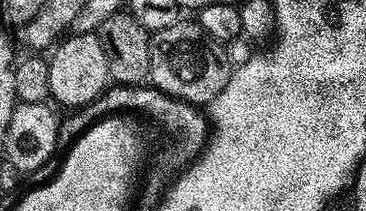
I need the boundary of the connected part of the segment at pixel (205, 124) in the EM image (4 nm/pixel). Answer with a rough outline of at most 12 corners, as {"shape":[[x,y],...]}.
{"shape":[[112,85],[60,119],[57,148],[99,119],[141,111],[170,139],[168,179],[203,154],[199,106],[151,85]]}

